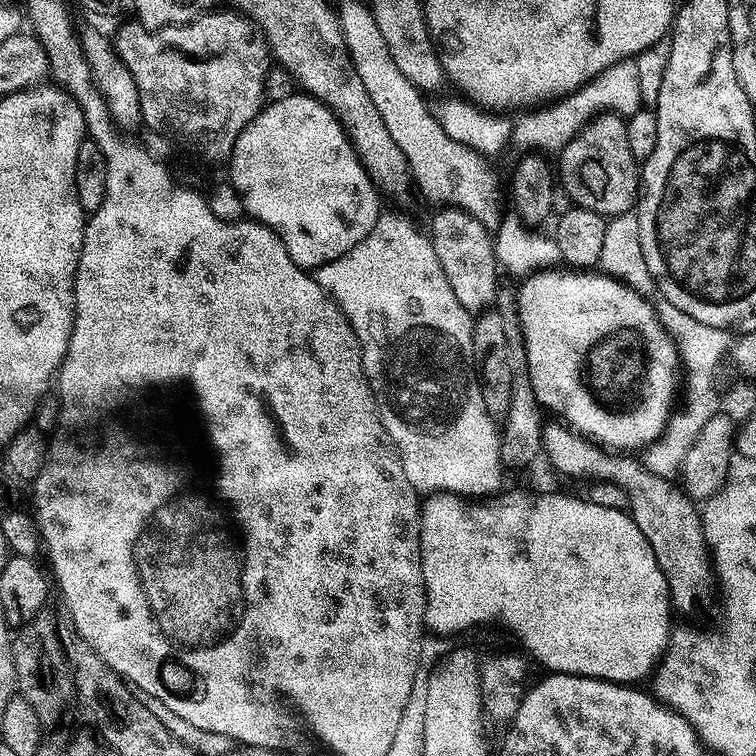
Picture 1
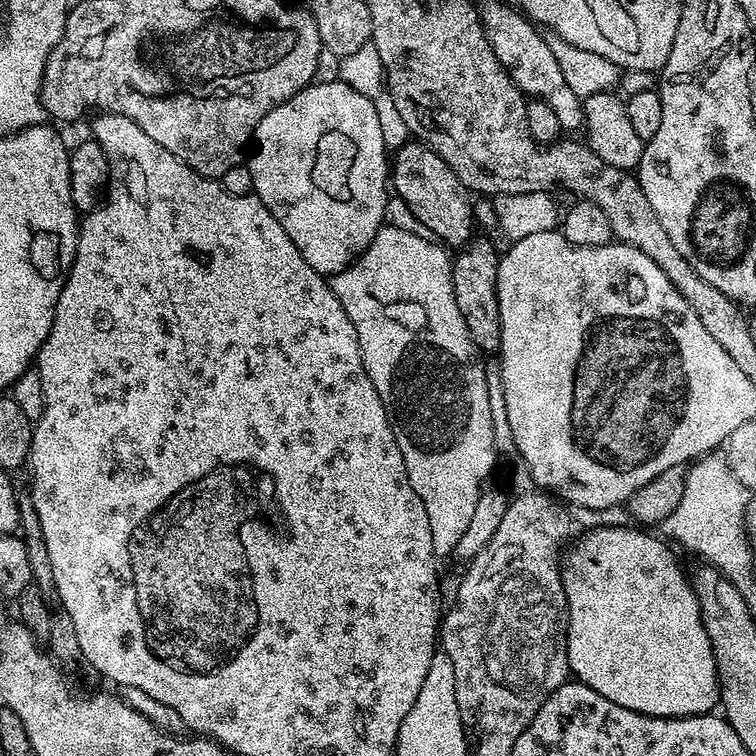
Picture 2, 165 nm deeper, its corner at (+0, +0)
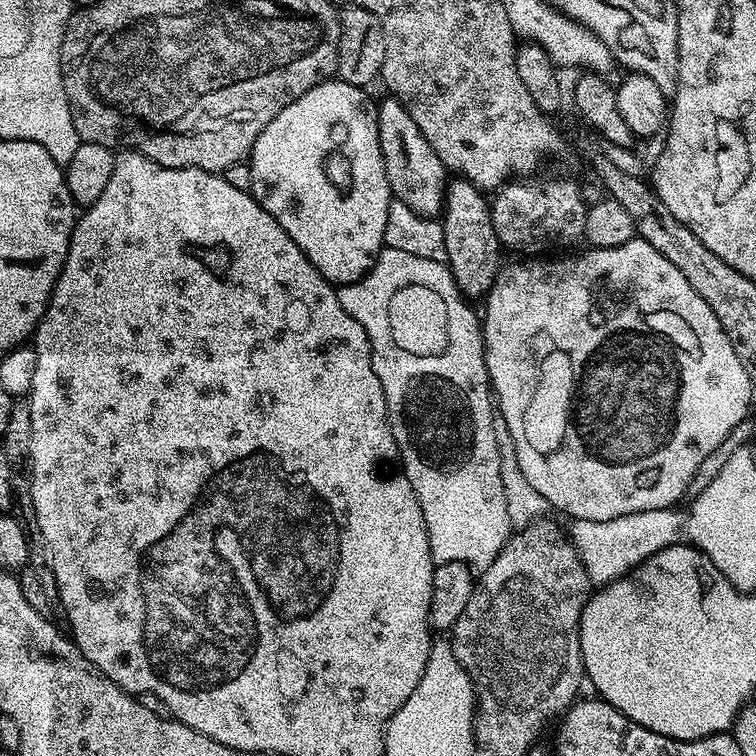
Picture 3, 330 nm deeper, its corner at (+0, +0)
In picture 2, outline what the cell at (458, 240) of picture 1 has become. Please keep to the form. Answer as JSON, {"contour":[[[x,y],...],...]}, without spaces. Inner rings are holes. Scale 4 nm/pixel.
{"contour":[[[409,142],[401,148],[395,149],[394,155],[390,160],[390,184],[394,189],[395,195],[402,198],[403,202],[410,208],[410,213],[414,214],[414,218],[418,222],[422,222],[430,230],[430,234],[439,243],[447,246],[452,250],[459,250],[473,239],[472,232],[472,204],[470,193],[464,187],[464,183],[458,178],[458,174],[454,174],[454,170],[450,170],[450,166],[446,166],[446,162],[442,162],[442,158],[433,148],[429,148],[423,142]]]}

